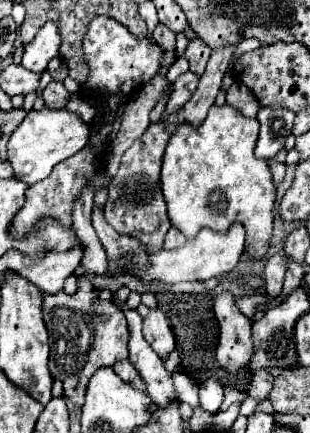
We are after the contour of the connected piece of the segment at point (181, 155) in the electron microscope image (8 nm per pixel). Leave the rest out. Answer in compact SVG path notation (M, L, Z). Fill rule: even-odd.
M213 105L201 127L187 123L177 127L165 149L161 169L169 219L187 239L193 239L203 227L227 233L233 223L241 223L247 233L245 253L255 261L267 255L277 199L277 187L273 185L267 161L257 159L253 153L257 135L257 119L243 117L231 105Z

